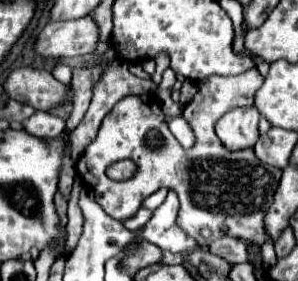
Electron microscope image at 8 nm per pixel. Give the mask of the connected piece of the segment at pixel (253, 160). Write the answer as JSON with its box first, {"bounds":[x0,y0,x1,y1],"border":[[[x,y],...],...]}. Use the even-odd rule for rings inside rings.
{"bounds":[77,68,281,246],"border":[[[257,68],[237,76],[209,76],[197,82],[195,98],[185,106],[187,122],[195,134],[195,144],[185,150],[169,132],[159,100],[155,96],[125,96],[105,116],[97,138],[85,148],[77,162],[77,172],[85,184],[95,190],[101,208],[117,218],[127,220],[137,214],[143,200],[159,188],[173,188],[179,194],[181,208],[177,216],[179,228],[209,246],[221,236],[233,236],[245,242],[263,246],[267,242],[263,216],[273,204],[273,194],[279,186],[281,168],[269,166],[253,154],[253,150],[229,152],[215,134],[217,120],[239,106],[253,106],[255,92],[263,84]],[[131,158],[137,162],[139,172],[131,180],[115,182],[107,178],[105,166],[117,160]]]}

